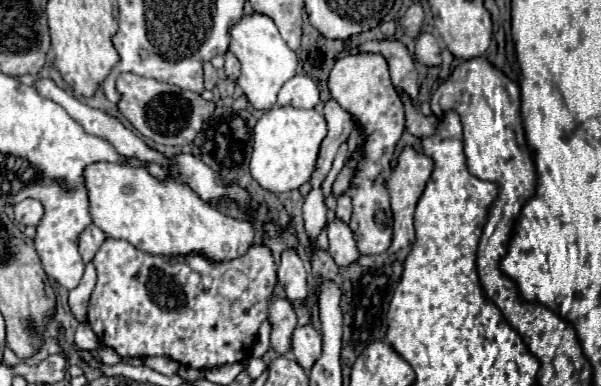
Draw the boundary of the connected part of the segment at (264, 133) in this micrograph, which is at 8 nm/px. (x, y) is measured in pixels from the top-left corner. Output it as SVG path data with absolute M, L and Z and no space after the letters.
M274 106L262 114L254 126L254 148L250 158L252 178L268 192L290 192L306 184L312 176L320 142L326 136L326 120L312 110L300 110L292 106Z

